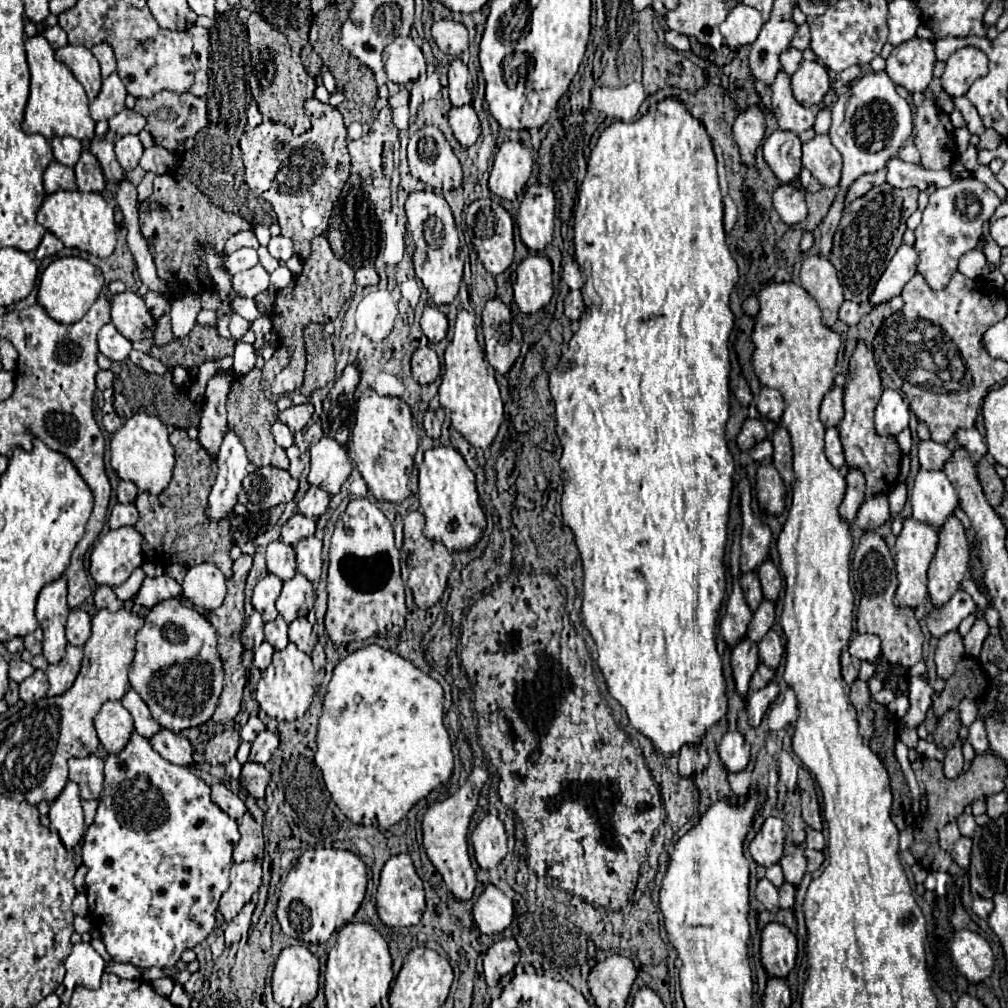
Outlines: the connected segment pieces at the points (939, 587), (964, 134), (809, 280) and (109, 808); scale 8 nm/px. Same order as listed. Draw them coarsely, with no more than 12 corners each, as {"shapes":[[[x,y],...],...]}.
{"shapes":[[[950,514],[928,570],[932,604],[946,604],[968,572],[964,526]],[[967,126],[955,129],[954,138],[959,154],[966,151],[971,138]],[[822,254],[802,262],[800,286],[816,300],[832,326],[844,290]],[[136,732],[82,860],[114,962],[214,930],[236,820]]]}

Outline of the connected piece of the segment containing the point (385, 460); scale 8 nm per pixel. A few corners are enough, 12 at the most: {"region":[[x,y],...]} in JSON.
{"region":[[364,390],[356,466],[378,502],[410,496],[410,406]]}

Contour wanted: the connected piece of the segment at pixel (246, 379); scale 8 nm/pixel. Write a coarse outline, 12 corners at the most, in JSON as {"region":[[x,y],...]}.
{"region":[[260,368],[234,380],[228,424],[250,464],[288,470],[274,444],[274,400],[264,396]]}

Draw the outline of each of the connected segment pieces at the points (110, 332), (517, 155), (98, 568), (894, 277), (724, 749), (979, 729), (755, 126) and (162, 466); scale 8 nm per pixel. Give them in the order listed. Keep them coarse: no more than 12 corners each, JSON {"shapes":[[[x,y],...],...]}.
{"shapes":[[[112,324],[98,332],[98,348],[118,362],[128,358],[132,344]],[[520,140],[500,146],[490,192],[516,200],[534,160]],[[134,526],[104,534],[92,548],[96,584],[118,586],[142,564]],[[902,244],[870,302],[898,296],[916,272],[918,252]],[[740,732],[724,734],[718,746],[728,772],[744,770],[750,744]],[[980,718],[970,726],[968,742],[974,746],[976,754],[990,748],[986,730]],[[748,108],[734,122],[742,160],[754,166],[764,136],[764,116]],[[156,416],[110,440],[112,468],[140,492],[168,488],[174,450]]]}

